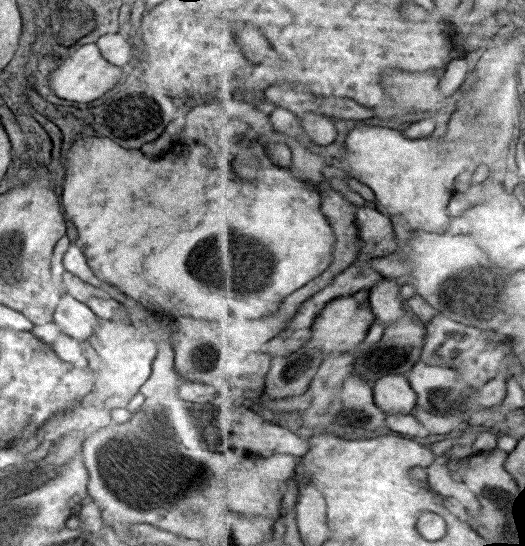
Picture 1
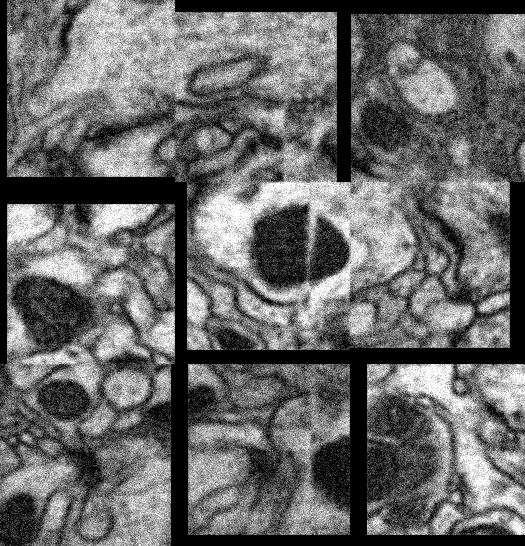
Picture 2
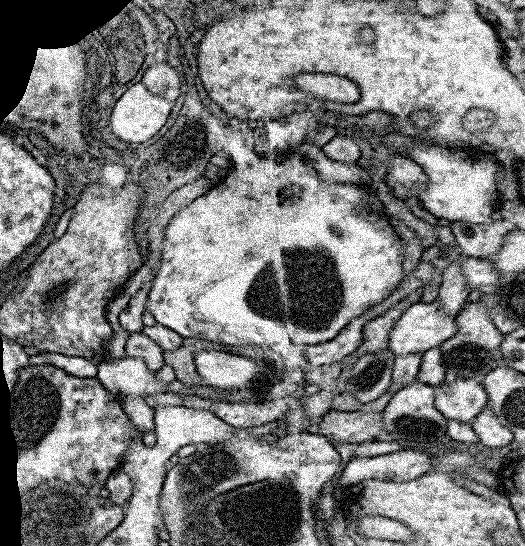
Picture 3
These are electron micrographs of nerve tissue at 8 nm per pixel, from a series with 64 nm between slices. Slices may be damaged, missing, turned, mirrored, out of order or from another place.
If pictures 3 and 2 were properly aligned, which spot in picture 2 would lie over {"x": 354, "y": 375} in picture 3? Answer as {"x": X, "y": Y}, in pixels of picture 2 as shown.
{"x": 246, "y": 338}

